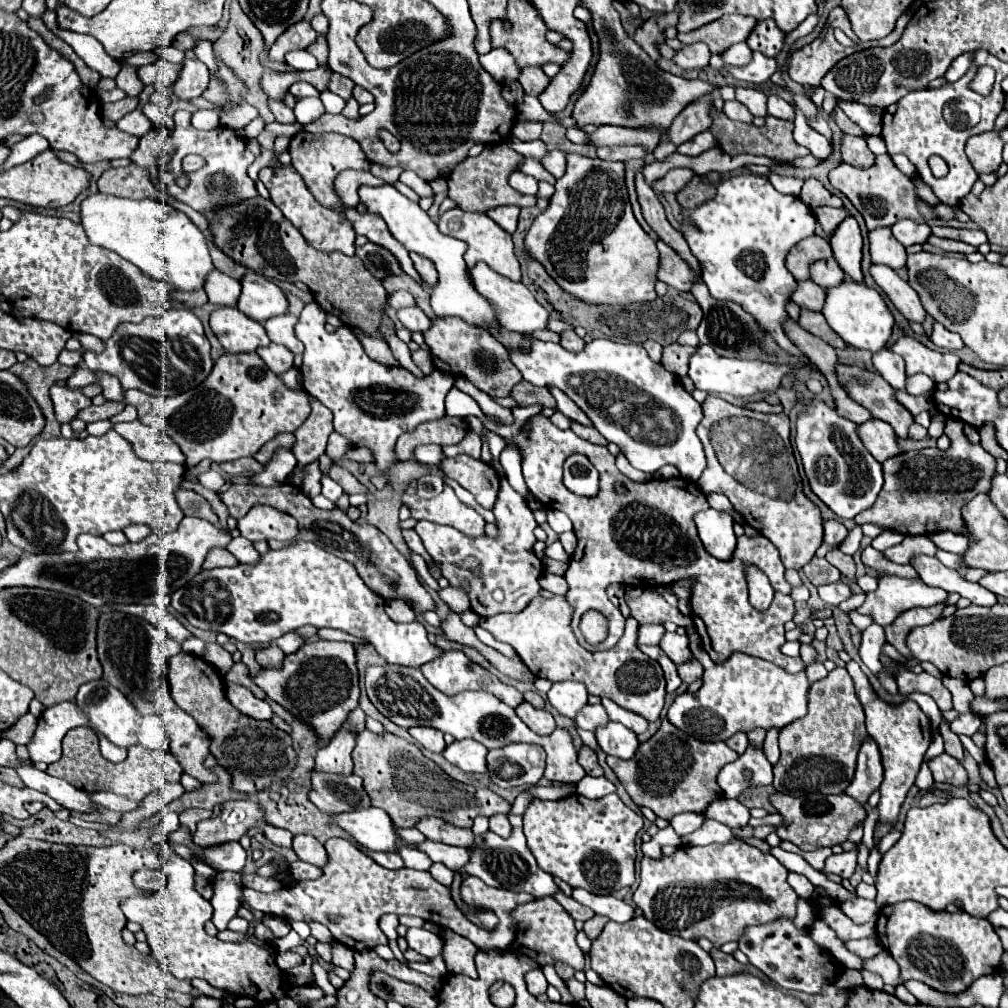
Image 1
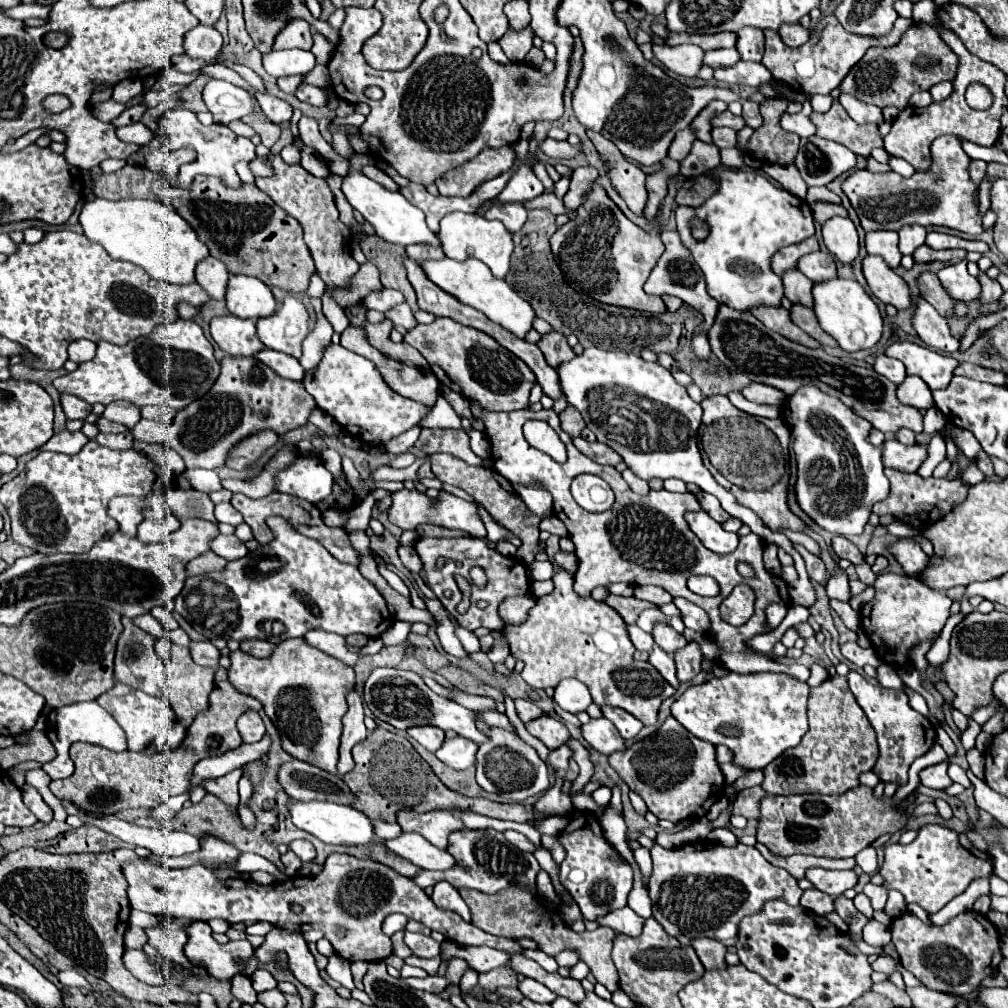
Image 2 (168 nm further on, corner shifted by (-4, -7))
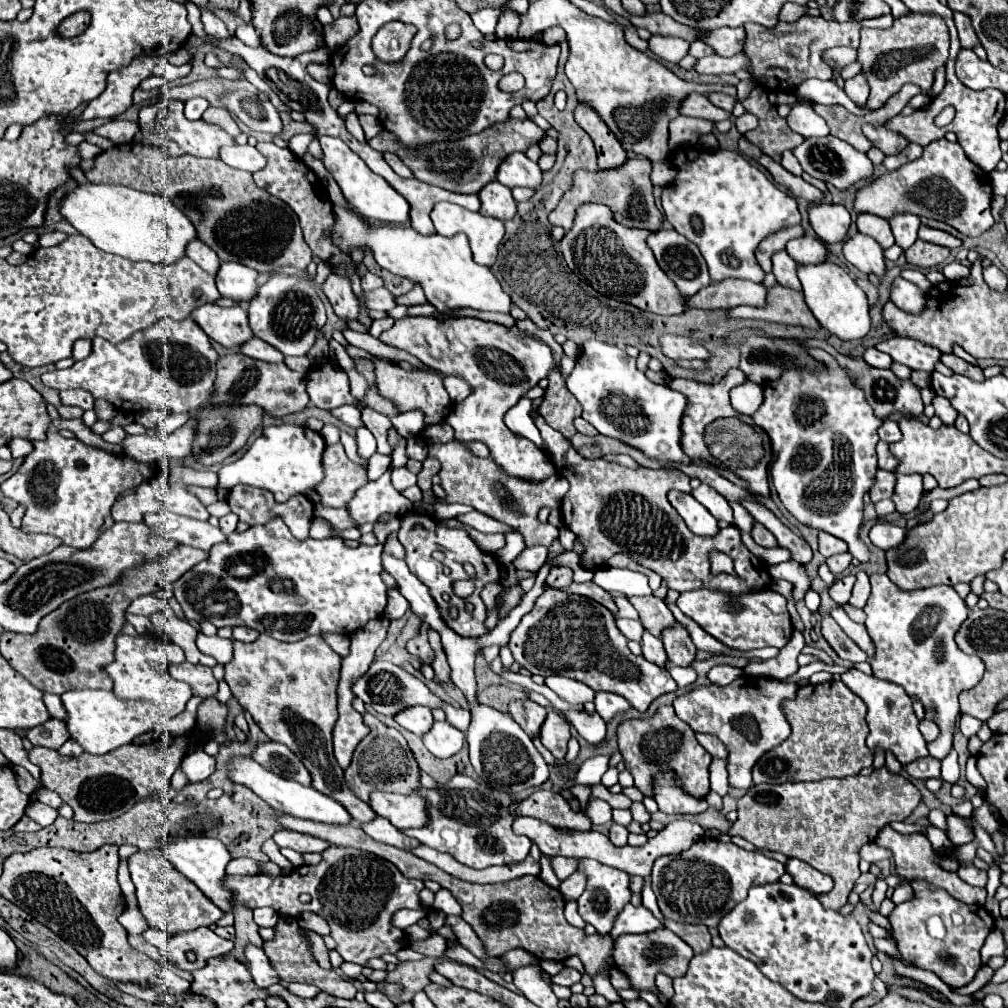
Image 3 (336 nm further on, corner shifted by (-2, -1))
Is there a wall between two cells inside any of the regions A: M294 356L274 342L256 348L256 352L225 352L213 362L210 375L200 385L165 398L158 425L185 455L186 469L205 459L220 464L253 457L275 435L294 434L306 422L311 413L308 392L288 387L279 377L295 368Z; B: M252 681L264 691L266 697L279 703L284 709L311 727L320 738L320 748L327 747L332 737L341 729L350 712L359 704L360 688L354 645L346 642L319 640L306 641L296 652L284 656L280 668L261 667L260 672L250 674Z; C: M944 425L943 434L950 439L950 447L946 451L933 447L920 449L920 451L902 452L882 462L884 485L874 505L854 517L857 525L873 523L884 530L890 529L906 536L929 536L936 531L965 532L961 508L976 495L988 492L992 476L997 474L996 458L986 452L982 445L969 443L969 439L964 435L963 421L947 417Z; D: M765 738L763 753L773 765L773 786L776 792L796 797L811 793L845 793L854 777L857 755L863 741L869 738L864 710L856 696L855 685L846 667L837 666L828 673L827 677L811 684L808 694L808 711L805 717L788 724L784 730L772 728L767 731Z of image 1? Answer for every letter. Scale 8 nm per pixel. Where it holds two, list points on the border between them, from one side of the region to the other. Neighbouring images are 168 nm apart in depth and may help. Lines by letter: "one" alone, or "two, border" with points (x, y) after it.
A: two, border (257, 352), (263, 362), (278, 376)
B: one
C: one
D: two, border (779, 730), (777, 736), (779, 754), (773, 766)

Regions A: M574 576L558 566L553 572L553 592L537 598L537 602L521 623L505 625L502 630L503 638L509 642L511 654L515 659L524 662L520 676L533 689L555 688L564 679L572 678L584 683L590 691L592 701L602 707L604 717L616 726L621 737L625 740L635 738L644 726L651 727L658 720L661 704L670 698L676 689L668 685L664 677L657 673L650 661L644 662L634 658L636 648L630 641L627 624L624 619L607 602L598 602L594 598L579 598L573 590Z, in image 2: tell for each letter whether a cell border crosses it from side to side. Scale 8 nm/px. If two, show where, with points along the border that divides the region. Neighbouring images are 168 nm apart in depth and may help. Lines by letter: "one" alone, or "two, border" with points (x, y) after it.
A: two, border (602, 707), (604, 705), (617, 706), (631, 713), (644, 725)

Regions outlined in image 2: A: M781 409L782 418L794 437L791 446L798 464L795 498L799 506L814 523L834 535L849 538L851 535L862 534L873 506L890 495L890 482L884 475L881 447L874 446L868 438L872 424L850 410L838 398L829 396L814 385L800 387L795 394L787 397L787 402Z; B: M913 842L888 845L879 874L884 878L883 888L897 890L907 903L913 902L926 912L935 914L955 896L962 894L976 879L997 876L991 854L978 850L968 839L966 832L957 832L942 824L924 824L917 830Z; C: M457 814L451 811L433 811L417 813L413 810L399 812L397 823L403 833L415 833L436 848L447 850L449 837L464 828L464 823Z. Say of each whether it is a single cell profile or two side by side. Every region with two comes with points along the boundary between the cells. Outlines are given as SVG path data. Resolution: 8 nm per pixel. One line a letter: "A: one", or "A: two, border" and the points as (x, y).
A: one
B: one
C: one

